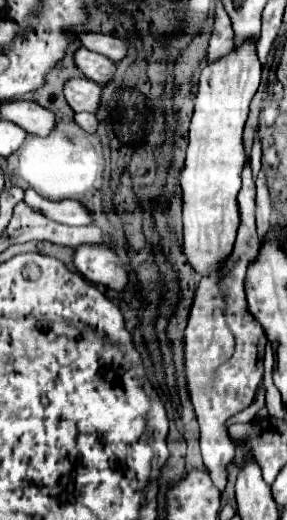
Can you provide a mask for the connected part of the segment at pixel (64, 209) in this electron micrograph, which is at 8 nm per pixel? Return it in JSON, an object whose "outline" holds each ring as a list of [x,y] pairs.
{"outline":[[[29,188],[29,190],[25,190],[25,202],[29,202],[29,206],[33,206],[35,210],[41,210],[47,218],[53,218],[55,222],[61,222],[67,226],[89,226],[89,224],[93,224],[91,212],[79,200],[53,202],[53,200],[47,200]]]}

